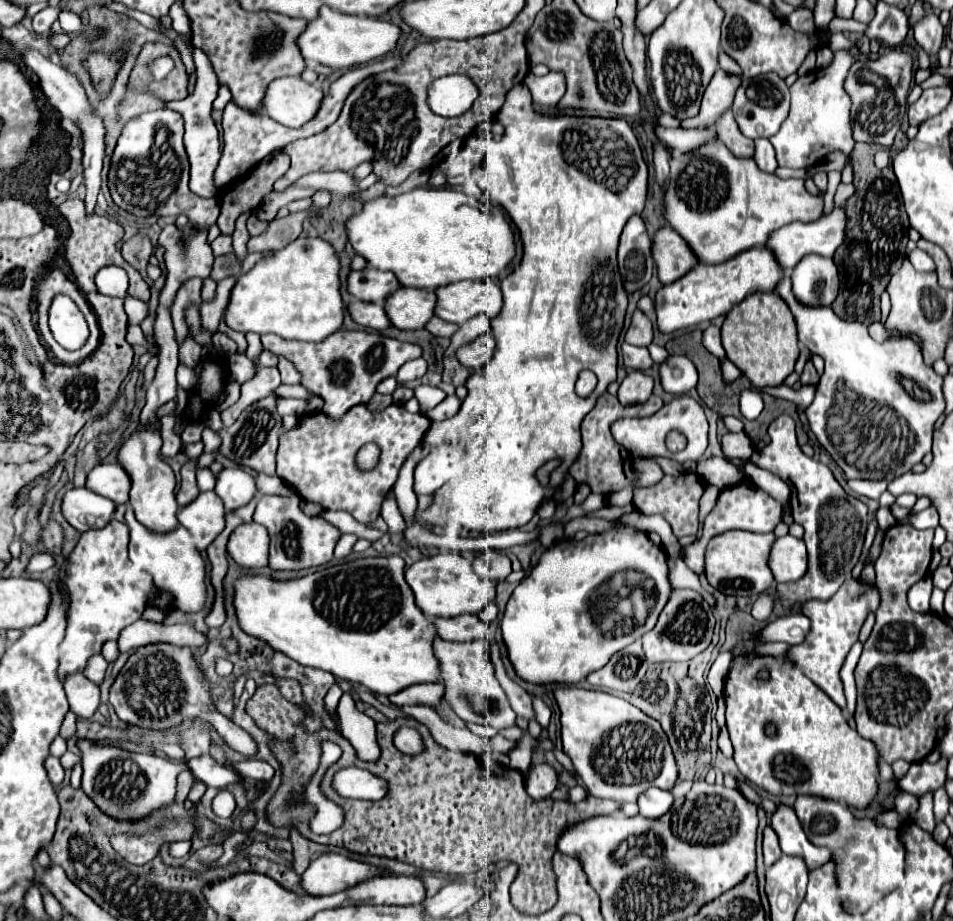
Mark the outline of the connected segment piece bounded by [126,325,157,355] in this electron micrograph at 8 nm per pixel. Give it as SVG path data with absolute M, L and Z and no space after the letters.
M129 325L126 333L126 340L131 346L143 345L152 355L157 354L157 348L155 348L155 346L150 345L146 341L145 336L139 325Z

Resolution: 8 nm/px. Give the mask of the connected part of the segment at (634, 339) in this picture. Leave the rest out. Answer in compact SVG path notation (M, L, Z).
M635 310L633 322L625 334L625 342L633 346L649 346L653 342L653 324L641 310Z

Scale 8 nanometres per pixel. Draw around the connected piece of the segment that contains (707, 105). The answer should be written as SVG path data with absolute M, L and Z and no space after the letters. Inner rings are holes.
M719 68L703 94L699 114L695 118L685 120L681 126L685 126L685 128L713 126L719 120L719 116L733 106L733 98L739 88L739 82L741 82L741 78L731 76Z

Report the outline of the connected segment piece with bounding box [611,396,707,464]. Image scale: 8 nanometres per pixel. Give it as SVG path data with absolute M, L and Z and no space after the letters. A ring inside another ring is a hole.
M689 396L673 398L657 414L647 416L647 418L624 418L617 420L611 426L611 433L613 438L627 452L631 452L633 456L643 456L643 458L663 456L663 458L671 458L671 460L677 460L679 464L683 464L687 460L699 460L703 456L703 452L707 450L707 418L705 418L703 406L697 400L689 398ZM669 430L679 430L679 432L685 434L687 448L683 450L683 454L671 454L665 448L665 436L667 436Z

